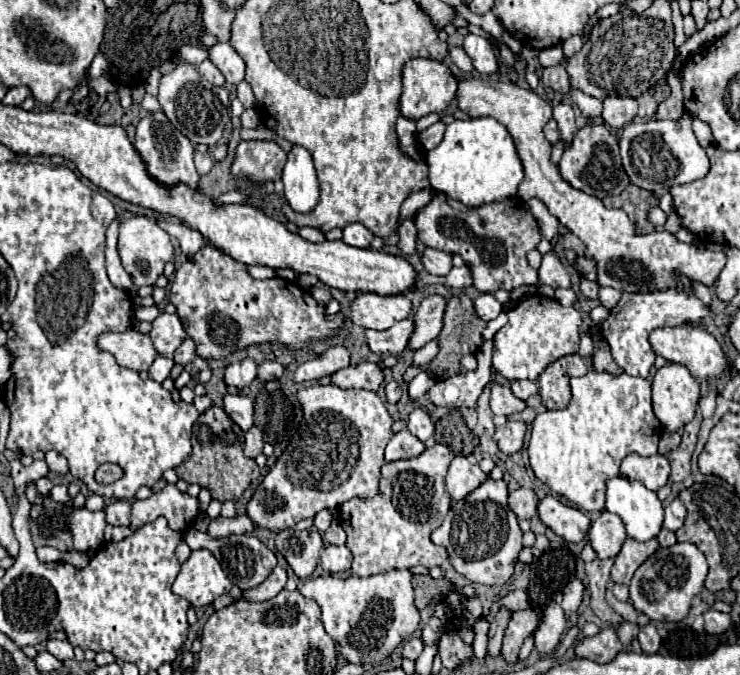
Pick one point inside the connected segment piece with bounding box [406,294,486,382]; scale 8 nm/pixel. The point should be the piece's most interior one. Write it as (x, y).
(462, 334)

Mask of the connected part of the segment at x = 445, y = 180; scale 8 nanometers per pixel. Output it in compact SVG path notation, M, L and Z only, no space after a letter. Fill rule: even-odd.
M490 116L454 120L448 124L444 140L426 152L426 164L430 168L430 184L436 192L472 208L516 196L518 184L524 178L512 136Z

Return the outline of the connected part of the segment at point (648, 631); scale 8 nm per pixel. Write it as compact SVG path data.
M646 624L646 626L640 628L638 642L642 646L642 652L646 652L646 654L658 652L658 648L662 644L662 640L660 640L660 636L658 636L658 632L656 632L656 628L652 624Z

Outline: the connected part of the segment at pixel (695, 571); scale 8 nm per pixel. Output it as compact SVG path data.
M674 544L654 552L636 572L630 582L630 598L636 610L644 612L650 620L680 622L686 618L692 598L702 590L708 574L704 554L694 544Z

